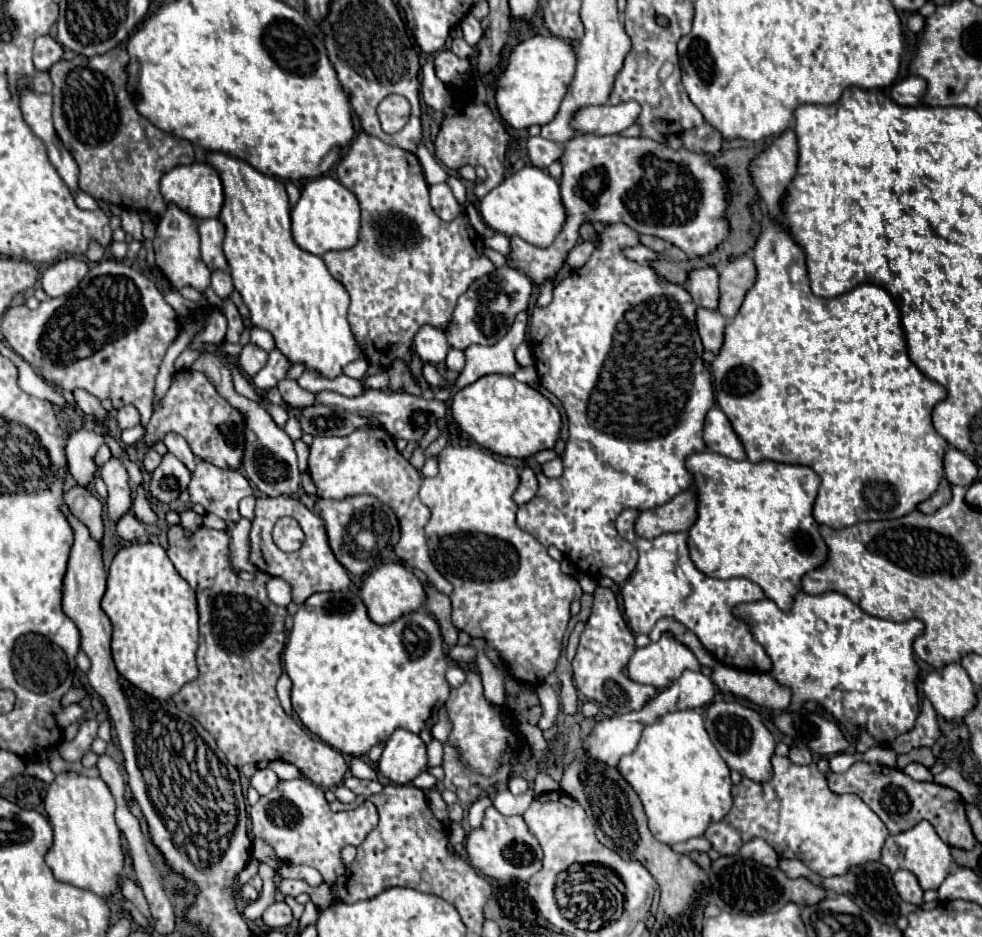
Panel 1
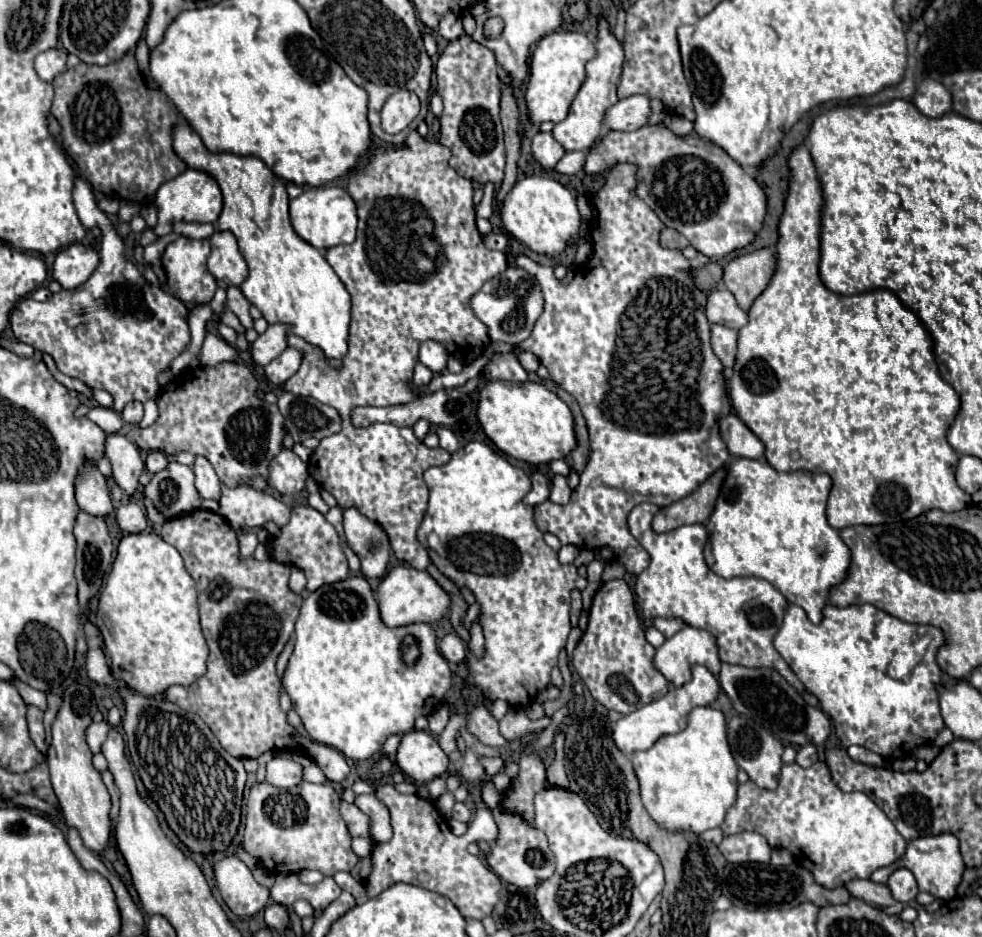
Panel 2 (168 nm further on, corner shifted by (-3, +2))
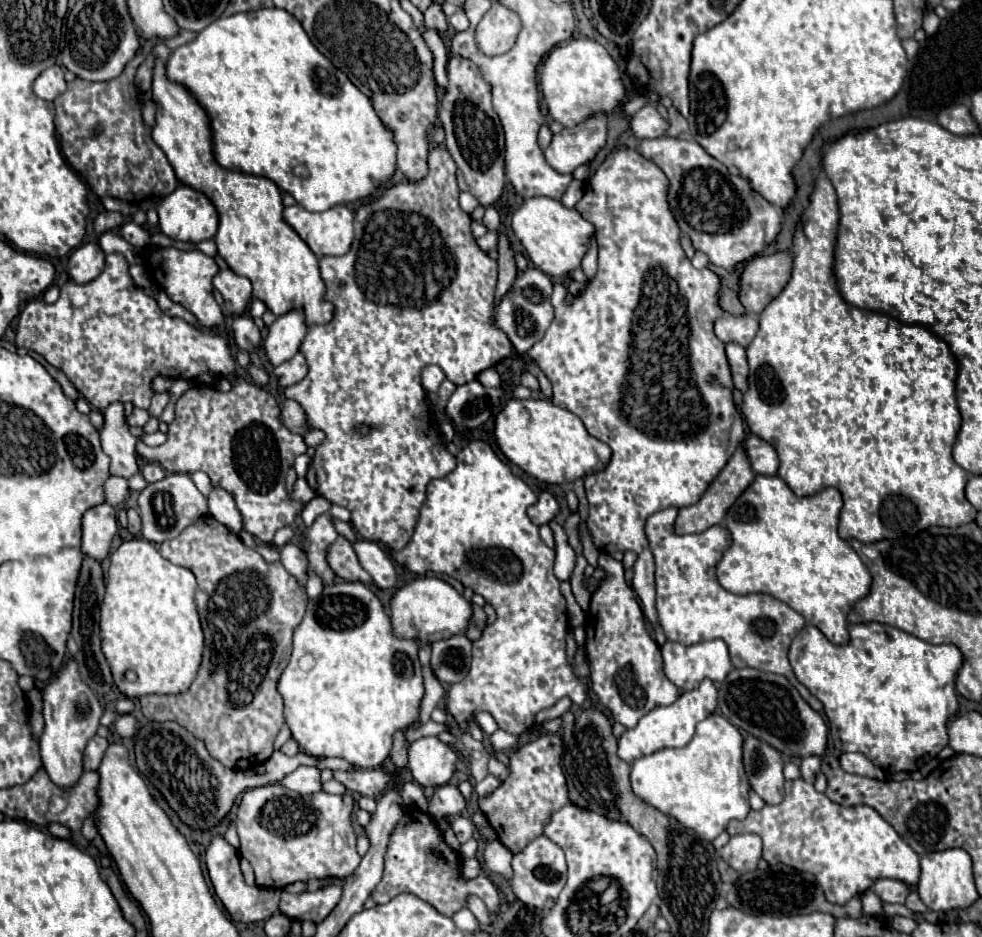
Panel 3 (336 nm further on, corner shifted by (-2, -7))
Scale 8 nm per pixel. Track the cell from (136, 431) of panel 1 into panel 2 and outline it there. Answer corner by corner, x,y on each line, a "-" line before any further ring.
150,399
144,403
144,417
138,423
138,427
150,427
156,419
158,419
158,407
156,407
156,401

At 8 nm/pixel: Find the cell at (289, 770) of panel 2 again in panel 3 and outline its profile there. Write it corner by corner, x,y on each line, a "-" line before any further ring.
299,766
279,784
299,794
315,794
321,790
321,770
317,766

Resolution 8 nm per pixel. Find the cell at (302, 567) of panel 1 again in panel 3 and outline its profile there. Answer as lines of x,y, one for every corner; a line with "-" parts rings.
321,514
315,524
305,532
303,544
309,558
309,570
317,572
325,584
331,584
335,580
335,572
327,564
327,546
337,540
337,530
333,524
333,518
329,514

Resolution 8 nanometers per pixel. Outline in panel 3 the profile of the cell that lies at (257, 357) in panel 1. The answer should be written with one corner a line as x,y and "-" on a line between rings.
293,308
291,312
279,316
269,326
269,334
265,338
265,352
269,362
273,366
279,366
281,362
295,356
305,334
307,334
307,324
301,308

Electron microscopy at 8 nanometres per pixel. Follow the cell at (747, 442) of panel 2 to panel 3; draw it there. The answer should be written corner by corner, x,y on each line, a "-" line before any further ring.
749,432
743,444
745,444
747,456
751,460
751,466
753,466
753,470
757,474
767,474
767,476
777,474
779,456
777,456
775,448
769,442
765,442
763,438
759,438
759,436

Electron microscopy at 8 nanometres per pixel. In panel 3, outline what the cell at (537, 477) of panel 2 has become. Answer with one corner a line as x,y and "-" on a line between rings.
541,492
537,504
533,504
529,510
527,510
529,518
533,524
537,526
543,526
543,524
549,524
551,520
557,518
559,514
559,504
557,500
549,494
549,492

